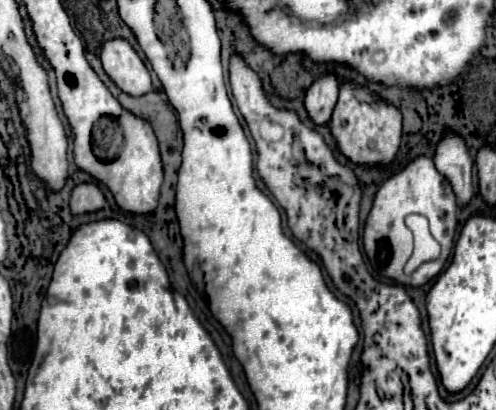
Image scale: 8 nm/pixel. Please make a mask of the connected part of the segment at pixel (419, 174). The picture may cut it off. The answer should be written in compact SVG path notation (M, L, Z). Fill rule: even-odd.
M418 156L412 162L408 162L400 172L396 172L394 176L390 176L380 190L376 192L374 198L374 206L368 214L366 226L364 226L364 252L372 264L372 268L384 276L390 278L394 282L400 282L404 286L422 286L428 280L432 280L434 276L440 274L440 270L444 268L452 246L454 246L454 232L456 232L456 212L458 212L458 204L456 204L456 196L452 186L448 184L448 180L444 176L440 176L440 172L434 168L432 158L428 156ZM408 214L422 214L430 220L430 230L434 232L434 238L440 242L442 246L442 254L436 260L424 262L418 270L414 270L414 274L404 274L404 264L406 264L406 252L404 252L404 218Z

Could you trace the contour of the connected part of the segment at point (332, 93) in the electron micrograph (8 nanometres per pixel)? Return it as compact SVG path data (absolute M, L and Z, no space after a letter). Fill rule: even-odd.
M330 72L330 74L314 80L314 84L308 88L304 104L306 104L306 110L308 110L310 118L316 124L330 122L332 110L334 110L336 100L338 100L338 86L340 84L338 84L336 74Z

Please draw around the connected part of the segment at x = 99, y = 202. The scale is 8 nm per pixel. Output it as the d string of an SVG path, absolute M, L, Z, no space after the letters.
M82 182L74 186L72 198L70 198L70 208L72 214L84 214L84 212L94 212L104 206L104 192L98 184L94 182Z

